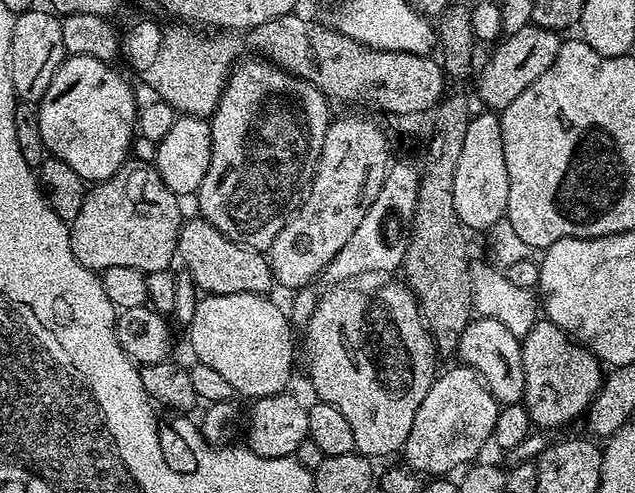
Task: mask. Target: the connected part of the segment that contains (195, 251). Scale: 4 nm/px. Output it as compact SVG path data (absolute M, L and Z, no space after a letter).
M202 217L188 218L179 230L178 258L183 259L191 279L200 287L200 292L209 295L224 295L225 293L253 293L254 295L267 295L273 287L270 258L262 251L255 251L251 247L242 247L237 241L225 237L214 227L209 225Z

